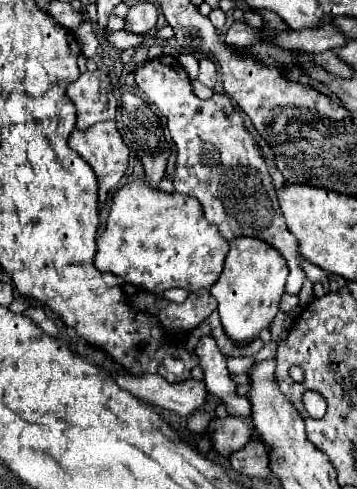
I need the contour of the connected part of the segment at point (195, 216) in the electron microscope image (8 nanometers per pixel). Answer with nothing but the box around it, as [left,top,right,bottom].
[95,181,227,295]

